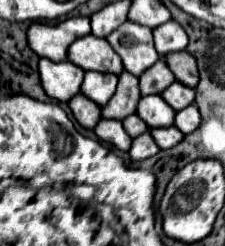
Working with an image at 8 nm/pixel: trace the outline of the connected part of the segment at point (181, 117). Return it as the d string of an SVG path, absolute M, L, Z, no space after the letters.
M192 104L192 106L176 112L174 126L176 126L178 130L182 130L182 134L194 132L194 130L200 126L200 112L198 112L198 108Z

